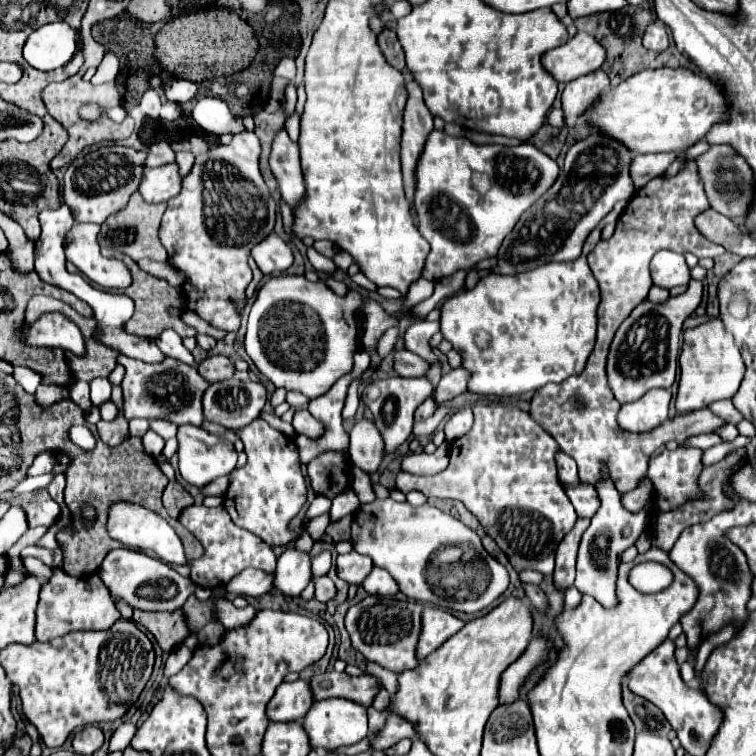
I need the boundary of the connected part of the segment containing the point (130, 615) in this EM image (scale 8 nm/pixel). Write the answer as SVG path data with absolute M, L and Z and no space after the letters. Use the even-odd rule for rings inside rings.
M114 598L114 602L116 602L116 608L118 608L122 618L134 620L134 622L146 626L154 634L158 646L162 650L166 650L166 652L170 652L170 648L178 646L190 634L188 620L186 620L184 614L176 614L176 612L142 612L142 610L130 608L124 600Z

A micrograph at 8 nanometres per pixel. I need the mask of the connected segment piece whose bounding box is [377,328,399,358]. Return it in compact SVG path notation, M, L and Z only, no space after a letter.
M397 328L396 331L397 331L396 333L390 333L390 329L388 329L379 340L377 346L377 352L382 358L387 356L389 353L391 353L394 350L395 344L399 337Z

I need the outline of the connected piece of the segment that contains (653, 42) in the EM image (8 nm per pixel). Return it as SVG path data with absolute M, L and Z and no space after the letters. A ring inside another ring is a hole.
M658 22L648 24L642 42L644 42L644 46L650 48L650 50L666 50L666 48L668 48L668 34L666 34L666 28L662 28Z

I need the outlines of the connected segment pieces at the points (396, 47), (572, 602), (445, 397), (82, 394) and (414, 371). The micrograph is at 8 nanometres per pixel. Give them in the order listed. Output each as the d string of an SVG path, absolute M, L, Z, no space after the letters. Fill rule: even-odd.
M384 30L378 36L378 44L380 44L384 56L388 58L388 62L404 72L406 70L406 62L404 62L404 52L402 52L402 46L400 46L398 36L394 32L390 32L390 30Z
M572 585L564 591L566 608L574 608L582 600L582 594Z
M464 368L450 370L448 374L444 374L432 394L434 402L444 404L444 402L450 402L452 398L456 398L458 394L466 392L466 380L468 380L468 372Z
M78 380L75 384L72 384L68 390L71 400L78 404L84 411L92 407L88 382Z
M398 350L394 354L394 372L398 376L420 376L428 372L428 362L418 354L412 354L408 350Z

